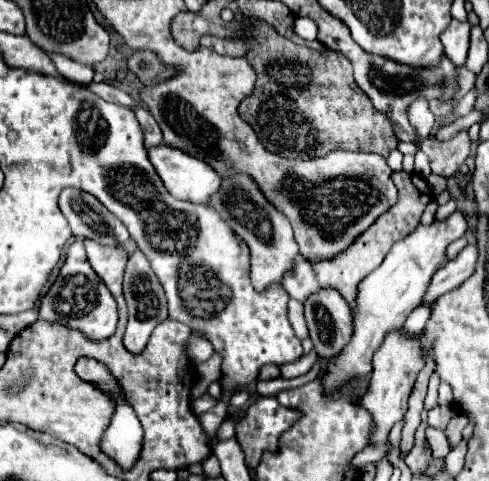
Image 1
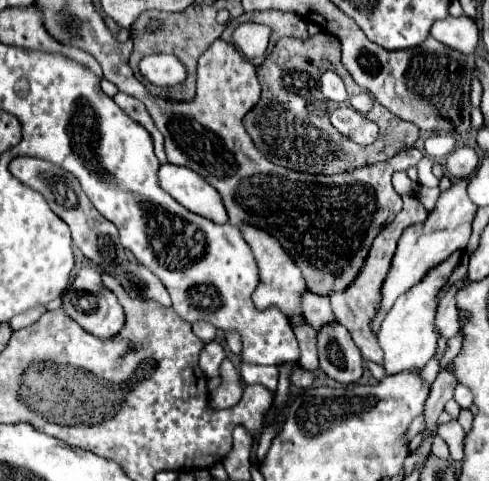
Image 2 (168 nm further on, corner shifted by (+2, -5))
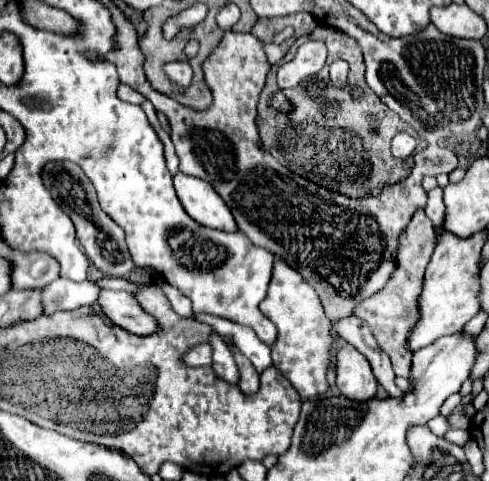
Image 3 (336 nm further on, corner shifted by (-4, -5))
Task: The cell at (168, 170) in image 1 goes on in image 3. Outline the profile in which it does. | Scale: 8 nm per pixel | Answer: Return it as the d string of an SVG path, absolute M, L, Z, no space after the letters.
M176 173L174 187L184 211L190 213L194 221L220 231L238 229L230 209L226 207L222 197L214 193L214 187L210 187L206 181L198 177L186 177L184 173Z

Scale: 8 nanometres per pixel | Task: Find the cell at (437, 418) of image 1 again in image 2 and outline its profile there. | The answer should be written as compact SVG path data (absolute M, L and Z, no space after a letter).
M450 421L446 425L440 425L438 435L448 443L451 458L454 461L462 461L464 458L464 440L466 433L460 427L458 421Z

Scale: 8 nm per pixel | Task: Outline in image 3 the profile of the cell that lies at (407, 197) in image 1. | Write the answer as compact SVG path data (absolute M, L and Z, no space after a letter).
M420 207L420 209L416 209L414 219L410 219L410 225L406 225L406 229L402 231L402 237L398 239L396 269L394 269L390 281L386 283L384 289L380 289L372 297L364 299L354 309L354 315L364 319L368 323L368 327L372 329L374 339L378 341L380 349L390 357L394 373L398 377L408 377L408 373L410 373L412 353L406 349L406 339L408 339L406 333L410 333L410 329L414 327L414 321L418 319L416 299L418 299L418 293L422 291L424 269L426 269L428 261L430 261L432 251L434 251L434 225L426 217L424 209Z

